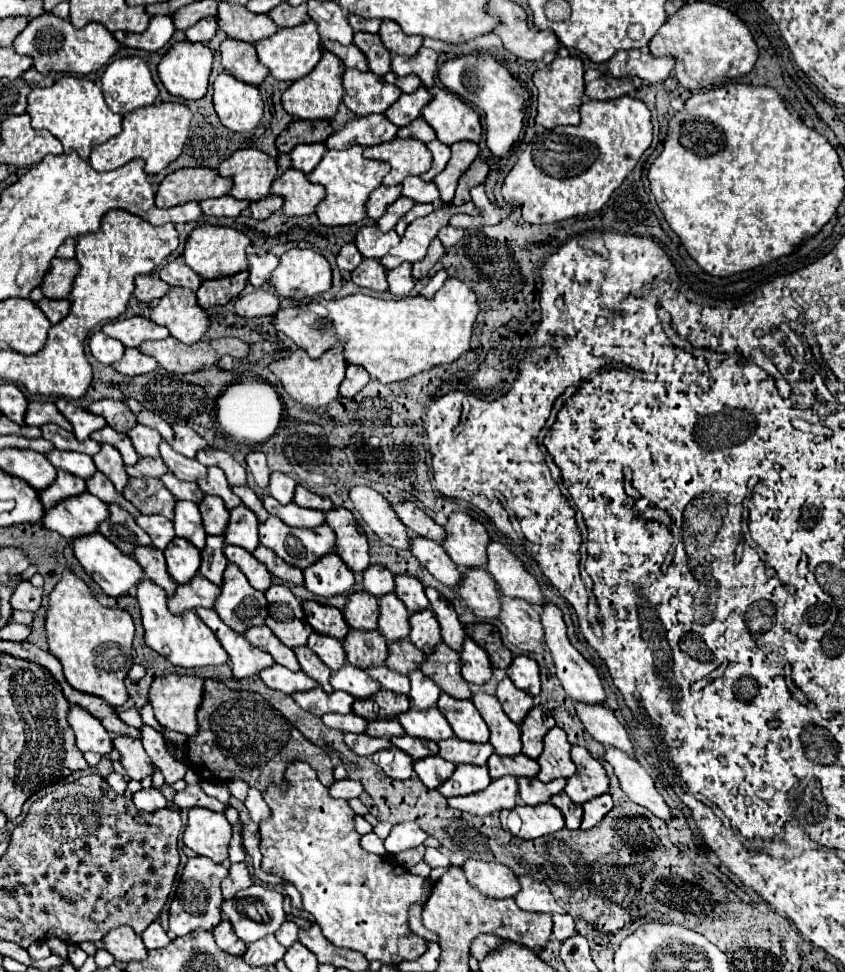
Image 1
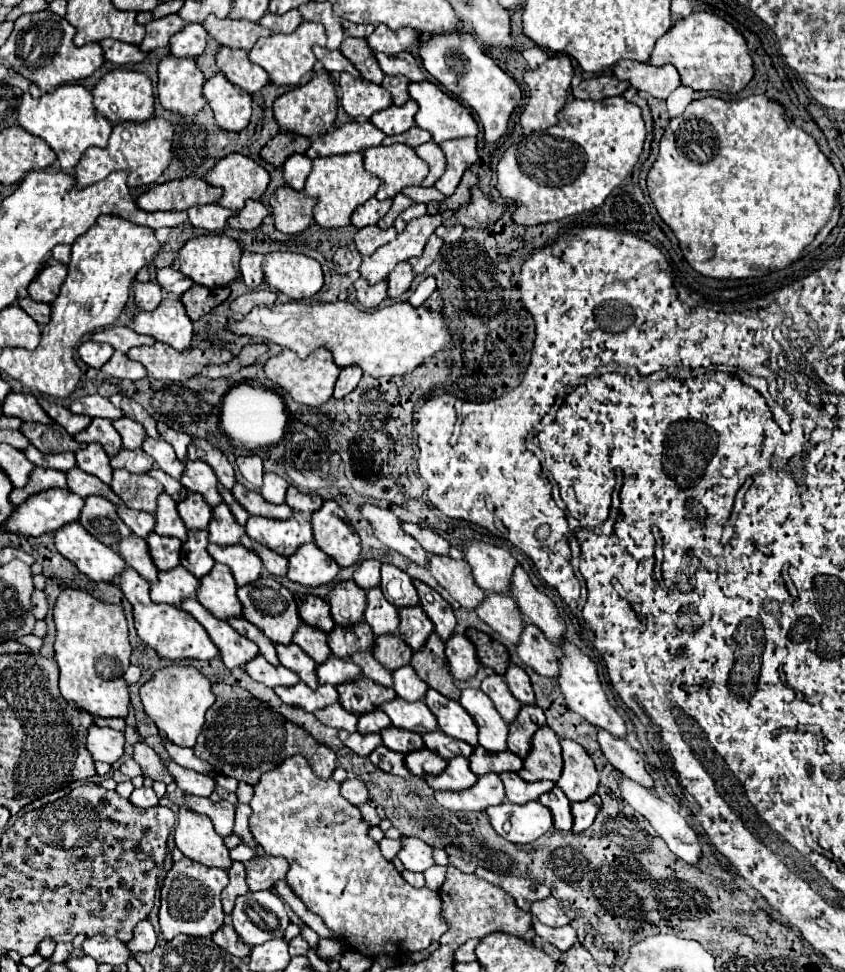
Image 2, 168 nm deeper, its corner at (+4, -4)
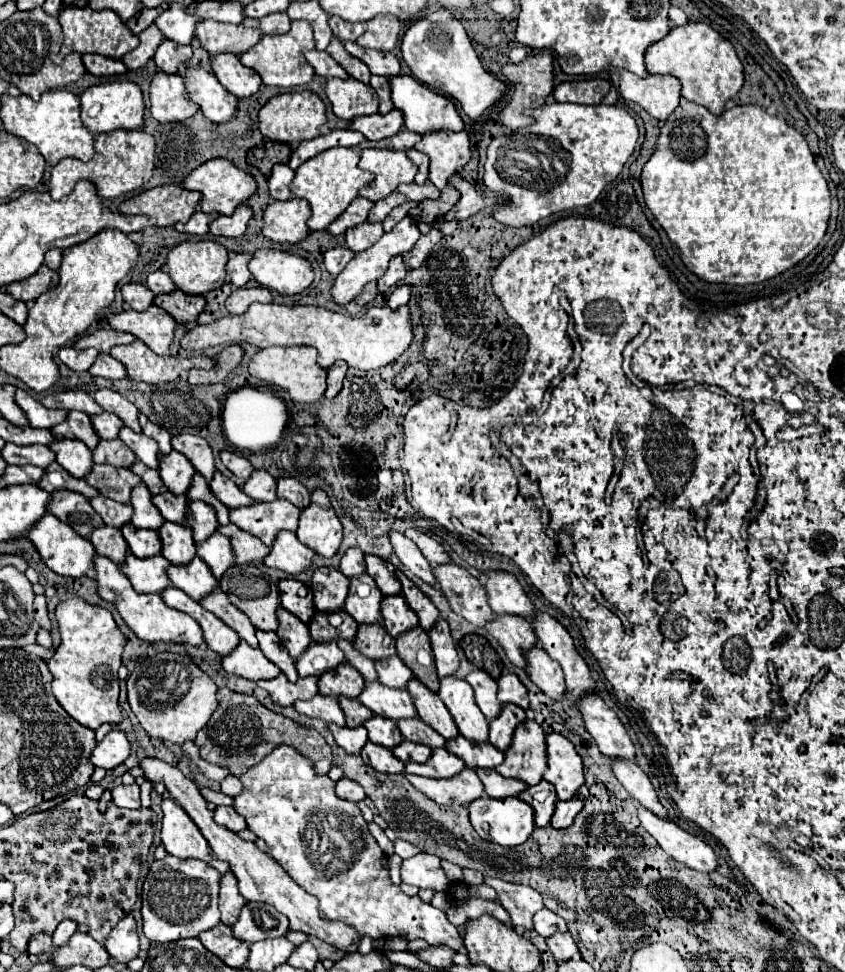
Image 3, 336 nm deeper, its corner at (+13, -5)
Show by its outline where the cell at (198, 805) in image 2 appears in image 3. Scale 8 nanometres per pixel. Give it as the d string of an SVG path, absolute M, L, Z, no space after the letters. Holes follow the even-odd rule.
M216 807L214 809L214 821L234 833L242 831L246 827L246 821L232 809L232 807Z

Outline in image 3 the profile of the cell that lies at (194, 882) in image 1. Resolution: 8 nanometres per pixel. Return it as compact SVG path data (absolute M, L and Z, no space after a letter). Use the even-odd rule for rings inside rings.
M166 855L150 865L142 887L142 919L144 935L152 943L170 943L182 937L198 937L220 923L218 911L218 881L220 873L198 861L198 859L178 859Z

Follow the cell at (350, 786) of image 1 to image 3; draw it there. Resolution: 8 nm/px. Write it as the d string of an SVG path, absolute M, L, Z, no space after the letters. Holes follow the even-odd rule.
M342 777L338 783L336 783L336 795L340 799L346 799L346 801L352 801L352 803L358 803L362 801L366 795L364 795L364 789L356 783L356 781L350 781L346 777Z

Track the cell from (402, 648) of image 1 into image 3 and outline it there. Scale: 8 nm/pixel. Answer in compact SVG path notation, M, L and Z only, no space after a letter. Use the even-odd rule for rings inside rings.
M374 623L370 627L360 625L354 647L372 661L396 655L396 641L386 633L386 629L380 623Z

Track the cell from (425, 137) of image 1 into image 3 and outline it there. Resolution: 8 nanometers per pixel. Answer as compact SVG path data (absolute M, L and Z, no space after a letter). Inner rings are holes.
M402 129L402 131L398 131L394 137L390 137L388 141L380 141L380 143L366 141L364 145L366 145L366 147L386 147L386 145L388 145L390 149L408 151L408 149L412 149L420 139L422 139L420 133L412 133L412 131L408 131L408 129Z

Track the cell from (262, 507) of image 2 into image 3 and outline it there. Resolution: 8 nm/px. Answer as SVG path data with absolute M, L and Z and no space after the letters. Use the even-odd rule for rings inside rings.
M216 471L214 479L210 481L212 493L228 507L228 509L238 509L238 507L250 507L254 499L250 499L234 481L224 477L220 471Z

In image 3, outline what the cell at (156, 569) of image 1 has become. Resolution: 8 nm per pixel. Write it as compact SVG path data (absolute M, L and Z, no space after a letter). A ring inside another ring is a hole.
M98 527L92 535L90 535L92 545L96 547L96 551L100 555L106 555L108 559L112 559L114 563L126 563L126 555L128 555L128 543L122 535L120 529L116 527Z

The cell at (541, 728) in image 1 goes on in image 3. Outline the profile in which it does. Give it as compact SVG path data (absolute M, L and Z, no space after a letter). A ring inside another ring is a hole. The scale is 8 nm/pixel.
M506 703L502 705L502 713L490 721L490 743L494 747L498 747L500 751L506 751L506 747L510 747L512 743L512 735L516 731L516 727L520 723L524 723L526 711L514 703Z

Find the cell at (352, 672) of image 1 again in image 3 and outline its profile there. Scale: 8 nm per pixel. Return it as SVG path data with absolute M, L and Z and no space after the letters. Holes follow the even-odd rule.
M312 643L304 655L296 659L296 669L300 677L324 675L344 663L344 655L336 643Z

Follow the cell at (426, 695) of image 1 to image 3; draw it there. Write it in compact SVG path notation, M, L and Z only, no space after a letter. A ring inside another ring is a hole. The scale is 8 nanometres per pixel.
M394 655L390 659L374 661L378 671L378 681L392 689L406 689L408 681L412 679L412 671Z

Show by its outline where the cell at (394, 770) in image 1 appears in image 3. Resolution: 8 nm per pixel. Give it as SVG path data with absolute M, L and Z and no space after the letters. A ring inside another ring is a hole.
M368 741L362 749L362 757L380 773L404 773L404 763L394 759L390 749L378 747L376 743Z

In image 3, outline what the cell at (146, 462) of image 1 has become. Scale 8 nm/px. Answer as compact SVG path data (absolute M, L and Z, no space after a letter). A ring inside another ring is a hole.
M120 439L100 441L98 447L92 451L92 455L94 463L108 463L114 467L132 467L136 461L136 455Z

